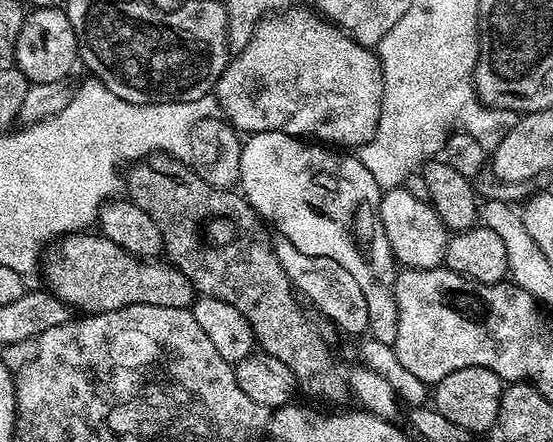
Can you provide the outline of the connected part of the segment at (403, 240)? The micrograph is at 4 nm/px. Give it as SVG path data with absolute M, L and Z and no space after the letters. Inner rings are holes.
M404 186L390 188L381 197L379 218L398 265L405 268L440 268L444 265L450 233L429 201L418 200Z

